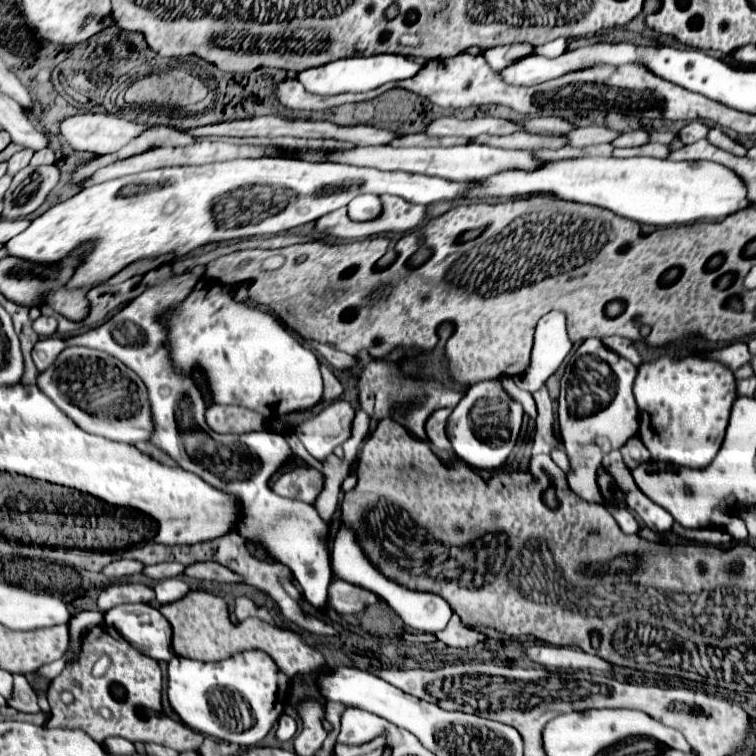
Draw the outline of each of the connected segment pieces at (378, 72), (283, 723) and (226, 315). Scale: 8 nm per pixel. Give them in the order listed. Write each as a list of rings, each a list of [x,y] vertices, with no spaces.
[[[370,55],[370,57],[350,57],[350,59],[338,59],[320,67],[312,67],[306,69],[302,73],[298,73],[298,81],[316,95],[338,95],[338,93],[362,93],[362,91],[370,91],[376,89],[388,81],[400,81],[400,79],[408,79],[412,75],[418,73],[418,69],[422,69],[422,63],[402,57],[402,55]]]
[[[282,715],[278,719],[278,729],[276,729],[276,739],[278,741],[288,741],[292,739],[292,735],[296,733],[296,721],[290,717],[290,715]]]
[[[200,281],[194,291],[178,305],[170,315],[170,347],[172,361],[180,369],[190,371],[202,367],[214,403],[220,405],[242,405],[262,413],[266,419],[282,417],[290,411],[300,411],[316,405],[322,397],[322,375],[316,355],[292,337],[272,315],[236,303],[228,293],[222,291],[220,283]]]

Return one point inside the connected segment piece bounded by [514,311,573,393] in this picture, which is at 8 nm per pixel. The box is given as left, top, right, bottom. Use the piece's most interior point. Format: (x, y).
(551, 345)

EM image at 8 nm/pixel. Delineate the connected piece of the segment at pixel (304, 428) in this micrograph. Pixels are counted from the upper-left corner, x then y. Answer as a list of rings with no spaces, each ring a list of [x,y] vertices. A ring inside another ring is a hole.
[[[336,399],[304,423],[296,425],[296,435],[310,455],[324,459],[334,451],[334,447],[350,437],[352,419],[354,407],[344,399]]]

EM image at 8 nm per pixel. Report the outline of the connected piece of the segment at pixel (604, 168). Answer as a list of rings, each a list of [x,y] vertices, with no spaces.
[[[584,157],[584,159],[566,159],[556,163],[546,163],[536,171],[506,171],[492,175],[482,181],[482,187],[472,191],[470,199],[496,199],[496,197],[514,197],[514,195],[538,195],[552,193],[566,201],[588,203],[614,211],[620,217],[632,219],[636,223],[646,223],[654,227],[668,225],[686,225],[700,219],[726,219],[728,215],[750,205],[746,187],[742,179],[728,167],[712,161],[670,161],[654,157],[632,157],[632,159],[614,159],[614,157]]]

